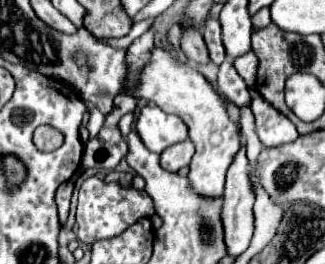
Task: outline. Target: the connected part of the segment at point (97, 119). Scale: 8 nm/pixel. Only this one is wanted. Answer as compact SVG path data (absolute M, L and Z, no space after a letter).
M83 100L87 105L88 113L90 115L87 129L89 131L89 139L94 138L99 133L99 130L103 126L103 122L105 120L105 116L90 102Z

